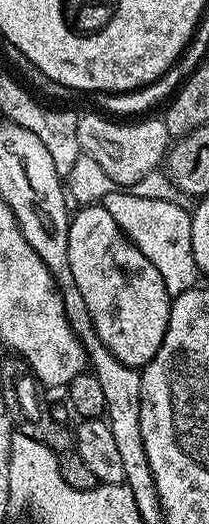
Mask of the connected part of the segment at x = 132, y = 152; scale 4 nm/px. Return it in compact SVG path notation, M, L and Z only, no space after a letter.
M92 111L88 116L83 114L79 117L77 137L82 155L93 158L119 186L141 182L145 174L156 171L164 163L173 137L167 133L166 123L162 119L139 118L134 122L120 122L98 111Z

